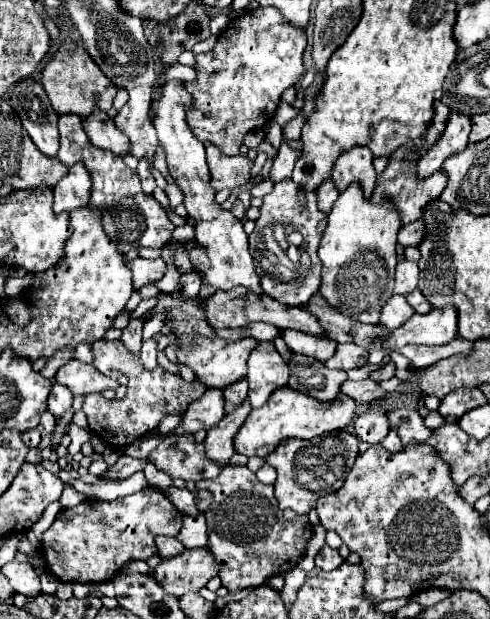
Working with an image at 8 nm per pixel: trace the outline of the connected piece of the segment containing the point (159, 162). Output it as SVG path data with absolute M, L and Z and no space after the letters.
M160 144L156 149L156 156L154 158L154 167L158 169L162 175L164 175L164 177L169 183L171 183L171 180L173 181L173 183L175 183L174 180L171 178L171 175L168 173L164 150L160 146Z

